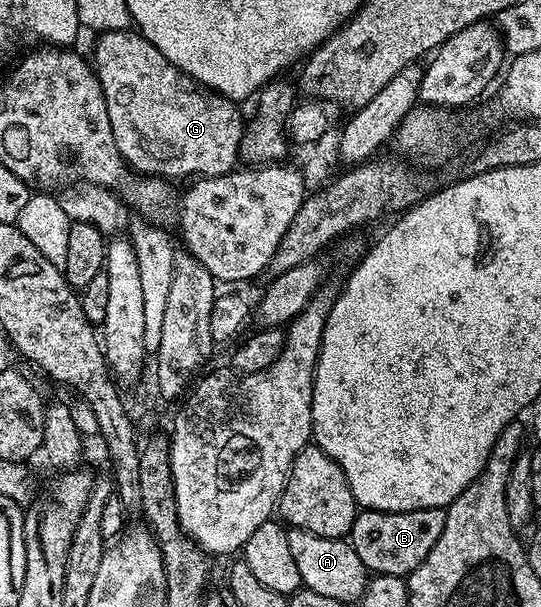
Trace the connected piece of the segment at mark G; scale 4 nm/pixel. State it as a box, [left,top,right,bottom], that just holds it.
[95,28,243,175]

